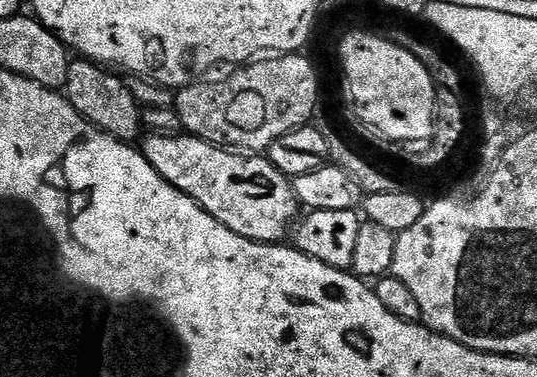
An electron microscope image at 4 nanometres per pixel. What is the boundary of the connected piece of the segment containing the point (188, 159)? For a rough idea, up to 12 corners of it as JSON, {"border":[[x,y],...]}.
{"border":[[188,133],[139,150],[239,237],[277,245],[299,204],[268,157]]}

